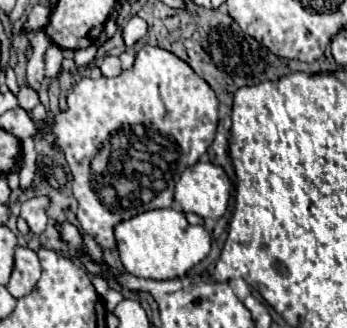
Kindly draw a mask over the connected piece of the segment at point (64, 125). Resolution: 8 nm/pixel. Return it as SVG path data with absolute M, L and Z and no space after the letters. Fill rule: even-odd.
M144 45L138 53L136 53L136 61L130 69L126 69L122 75L114 77L114 79L108 79L108 77L100 77L100 79L80 79L76 83L76 87L70 91L68 95L68 109L66 111L60 111L56 115L56 123L52 127L56 139L58 139L58 145L62 147L64 155L66 155L66 161L70 163L70 171L72 171L72 191L74 191L74 197L78 201L78 223L82 227L84 233L92 235L96 239L96 243L104 249L114 249L114 235L112 235L112 229L114 225L118 225L120 221L126 221L142 211L150 211L150 209L160 209L160 207L170 207L172 201L174 201L174 185L176 185L176 177L186 169L186 167L192 167L202 153L206 153L206 149L212 145L214 141L214 135L216 135L216 127L218 127L218 99L214 95L214 91L210 89L210 85L194 73L194 69L182 61L180 57L176 57L174 53L166 51L166 49L160 49L160 47L152 47L152 45Z

